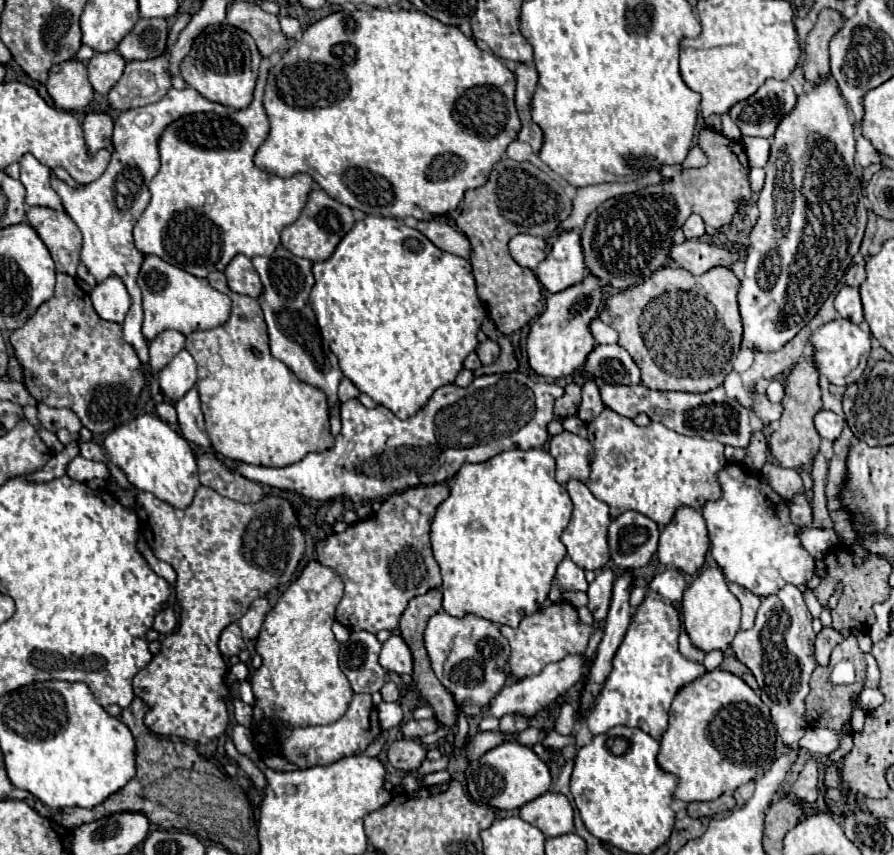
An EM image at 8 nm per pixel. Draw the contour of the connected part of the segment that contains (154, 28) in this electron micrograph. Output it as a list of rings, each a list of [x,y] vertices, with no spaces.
[[[140,18],[136,26],[118,44],[118,52],[126,62],[152,60],[164,54],[168,40],[168,24],[164,18]]]

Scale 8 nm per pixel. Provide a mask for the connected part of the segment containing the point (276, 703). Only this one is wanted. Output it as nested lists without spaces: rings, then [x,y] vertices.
[[[310,562],[302,574],[288,586],[288,590],[280,596],[278,604],[266,616],[260,636],[256,640],[256,652],[262,656],[262,666],[252,676],[254,696],[258,698],[254,706],[254,722],[252,730],[264,730],[272,720],[284,720],[288,726],[308,726],[308,724],[330,724],[338,720],[348,708],[354,690],[340,670],[338,650],[340,644],[332,634],[334,612],[344,592],[342,580],[330,568],[324,568],[320,562]]]

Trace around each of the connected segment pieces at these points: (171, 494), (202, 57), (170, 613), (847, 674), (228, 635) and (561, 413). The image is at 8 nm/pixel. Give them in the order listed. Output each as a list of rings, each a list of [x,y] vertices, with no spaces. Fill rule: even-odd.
[[[156,414],[138,416],[132,422],[112,430],[104,438],[104,454],[114,466],[118,466],[126,474],[128,482],[136,490],[152,492],[156,498],[180,510],[192,504],[194,492],[200,486],[200,482],[196,480],[194,454],[188,442]]]
[[[222,22],[208,26],[204,32],[196,36],[190,54],[184,58],[180,66],[180,76],[206,100],[242,110],[248,108],[248,104],[252,102],[252,92],[258,78],[258,64],[260,52],[256,48],[254,38],[244,30]]]
[[[164,608],[162,612],[156,614],[152,628],[154,628],[158,634],[170,634],[170,632],[174,630],[174,626],[176,626],[174,610],[172,610],[172,608]]]
[[[848,662],[848,668],[834,668],[830,680],[834,684],[852,684],[854,682],[854,664]]]
[[[230,624],[220,636],[220,652],[228,658],[228,656],[238,656],[244,648],[246,644],[244,644],[238,624]]]
[[[570,384],[570,386],[566,386],[566,394],[554,402],[554,414],[558,418],[574,416],[578,412],[578,404],[580,404],[580,386]]]

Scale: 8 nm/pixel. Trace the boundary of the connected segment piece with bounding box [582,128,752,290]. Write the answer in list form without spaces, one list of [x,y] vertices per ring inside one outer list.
[[[702,128],[698,134],[698,146],[708,156],[708,164],[702,168],[682,168],[674,178],[668,178],[660,184],[650,186],[650,192],[634,192],[624,194],[616,200],[604,202],[592,216],[586,220],[586,226],[582,228],[582,250],[586,258],[586,268],[602,280],[602,284],[610,284],[614,288],[626,290],[634,284],[644,282],[652,272],[656,272],[660,266],[668,260],[668,248],[672,244],[674,230],[684,224],[684,220],[696,212],[704,218],[706,226],[720,228],[724,224],[730,224],[736,208],[738,198],[750,198],[750,182],[748,182],[748,162],[744,160],[744,150],[740,142],[726,138],[724,134]]]

